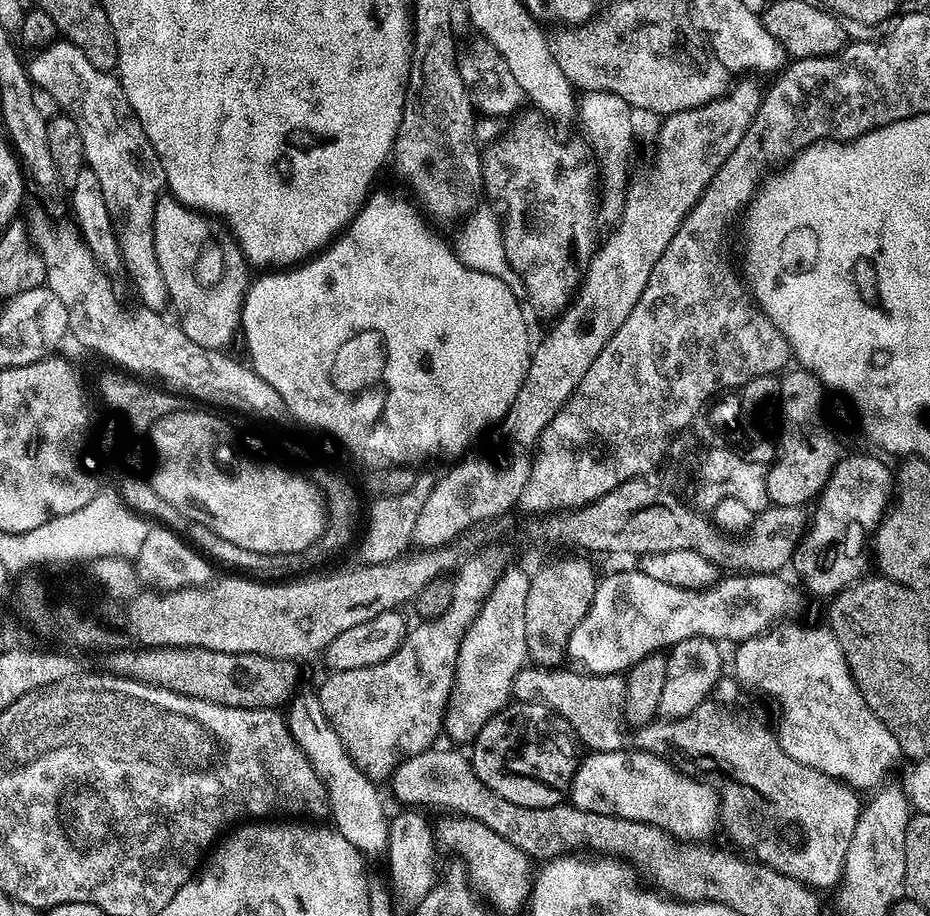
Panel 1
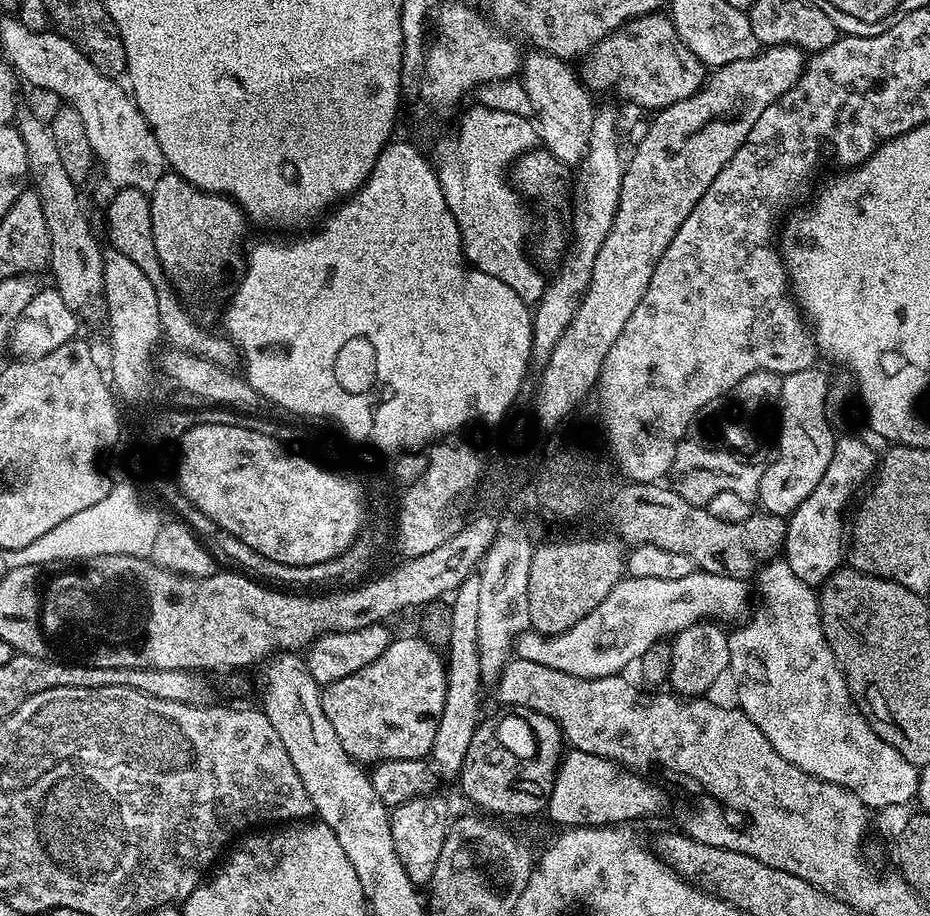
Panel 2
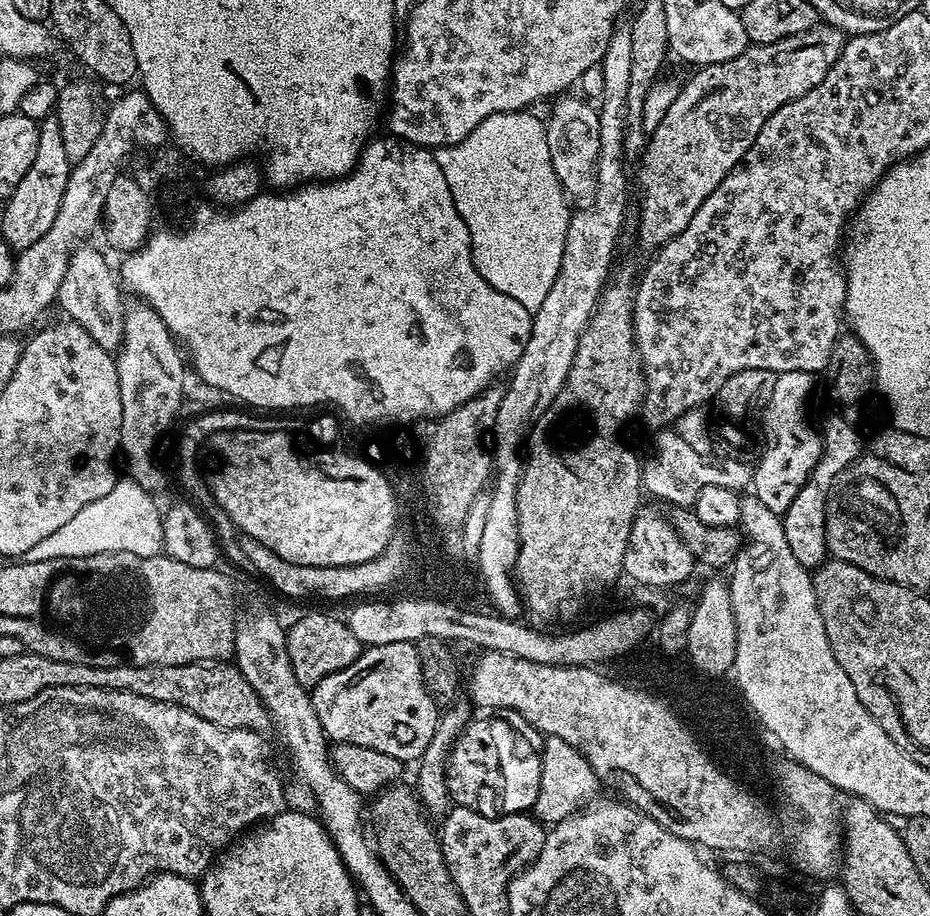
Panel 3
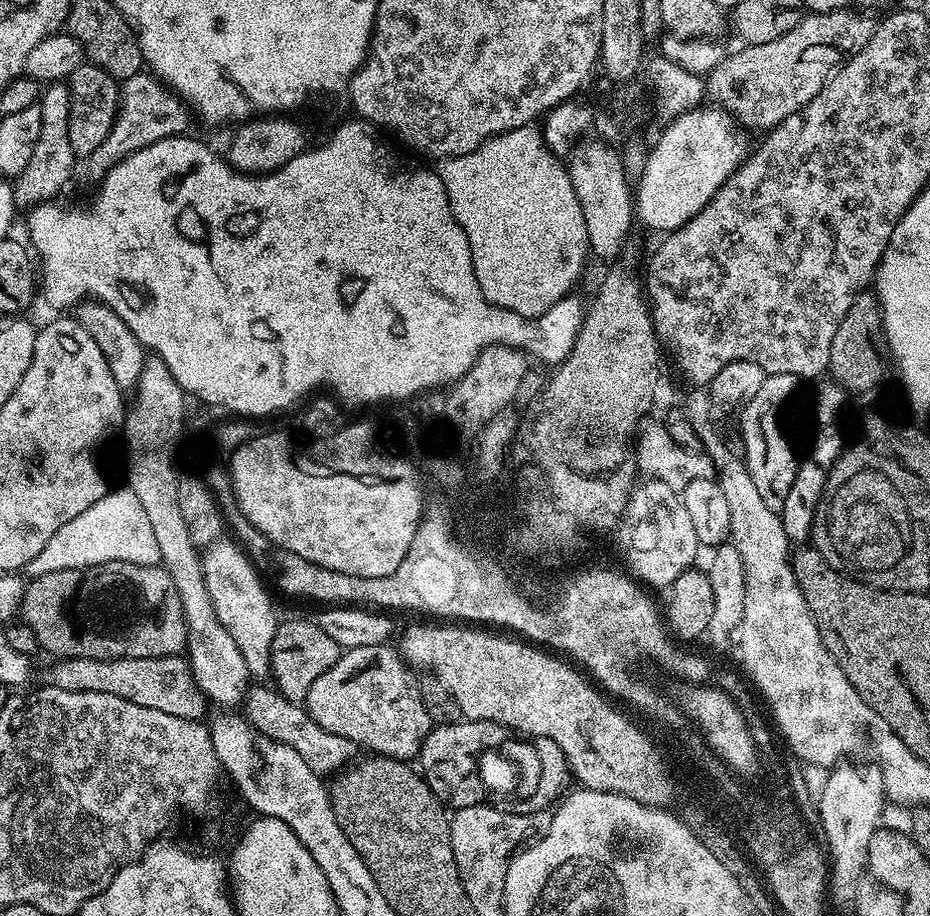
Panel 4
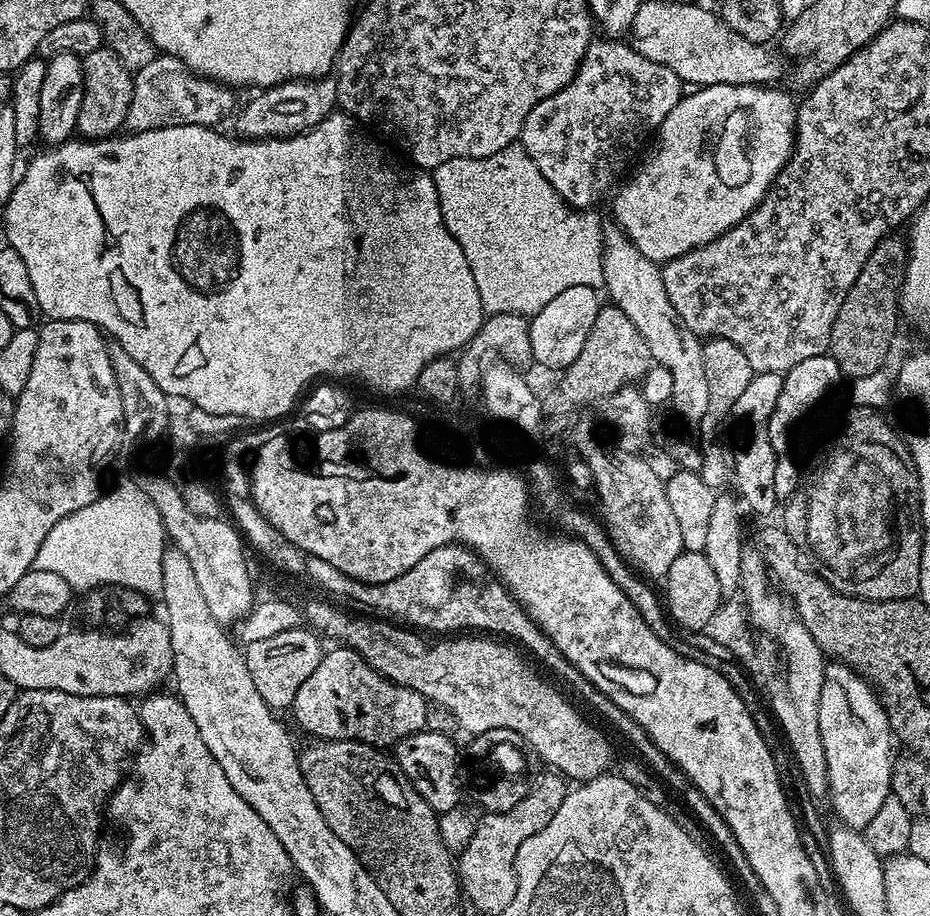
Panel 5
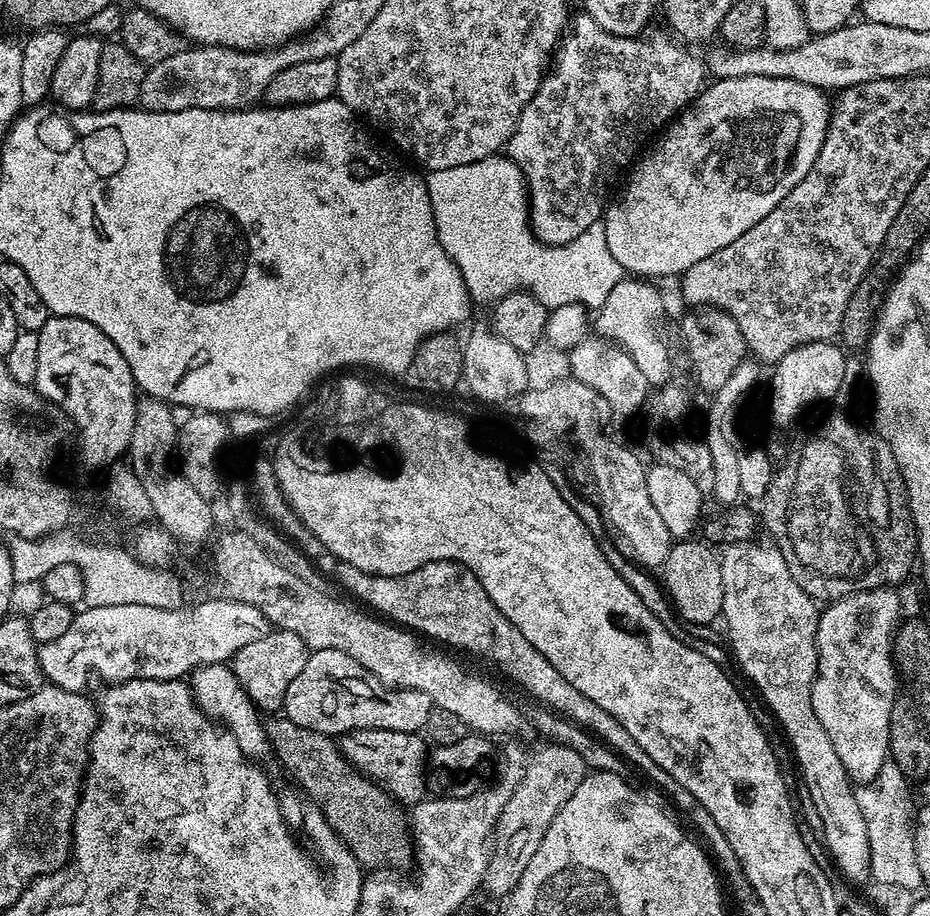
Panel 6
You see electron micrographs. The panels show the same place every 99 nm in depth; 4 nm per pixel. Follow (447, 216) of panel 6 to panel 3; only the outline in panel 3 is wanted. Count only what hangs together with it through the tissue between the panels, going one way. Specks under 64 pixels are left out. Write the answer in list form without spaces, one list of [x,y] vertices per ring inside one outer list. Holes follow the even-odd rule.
[[[532,110],[490,114],[481,124],[474,126],[474,130],[470,130],[470,134],[462,142],[445,144],[444,147],[437,148],[434,152],[438,166],[442,170],[442,178],[446,178],[446,186],[452,195],[452,205],[458,210],[458,214],[468,231],[468,242],[472,246],[472,261],[478,270],[478,274],[482,274],[484,281],[492,286],[494,290],[514,298],[514,302],[522,302],[522,306],[526,306],[530,310],[535,310],[542,304],[547,291],[554,284],[554,278],[560,269],[562,250],[566,244],[566,230],[570,219],[570,207],[568,208],[570,200],[564,191],[564,187],[560,185],[558,174],[554,174],[554,166],[550,158],[550,146],[544,133],[545,127],[545,121],[541,117],[539,120],[532,113]]]

